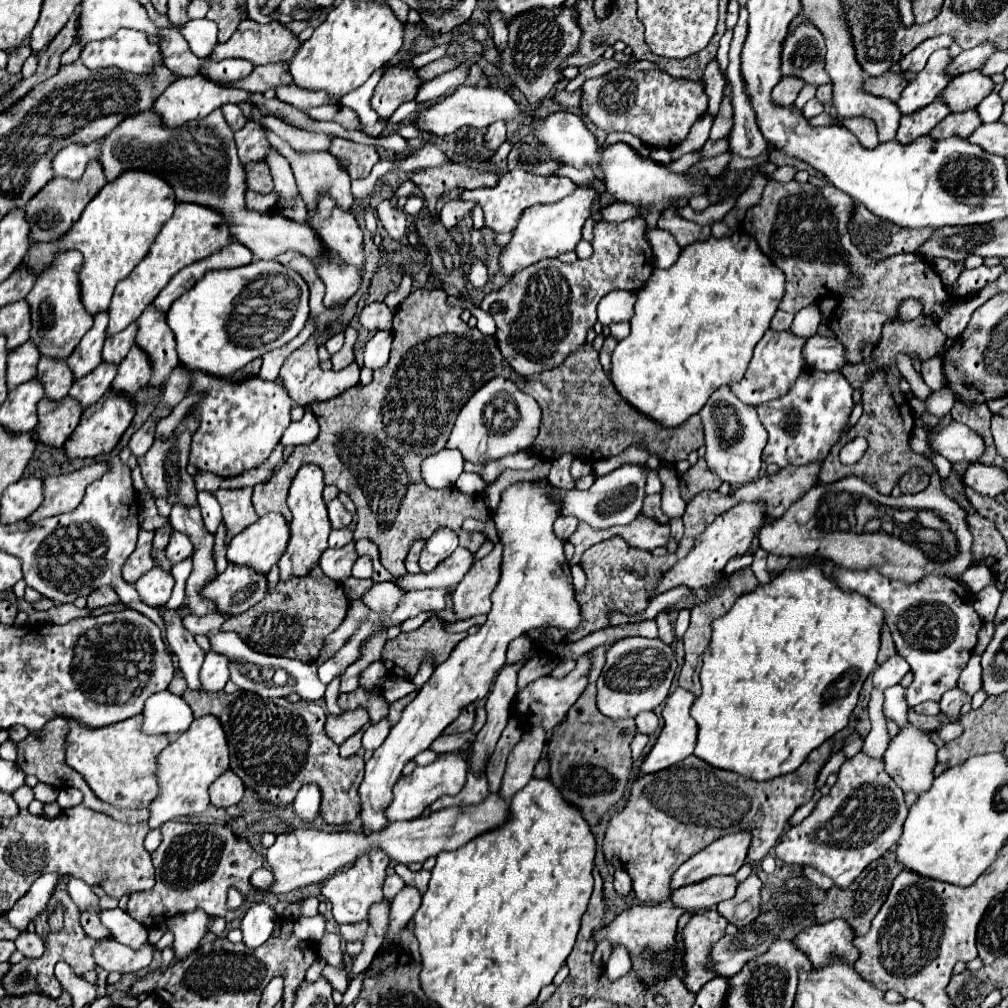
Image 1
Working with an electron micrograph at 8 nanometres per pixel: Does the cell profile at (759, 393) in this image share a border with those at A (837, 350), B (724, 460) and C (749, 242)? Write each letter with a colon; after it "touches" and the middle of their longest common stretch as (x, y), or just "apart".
A: touches (803, 354)
B: touches (739, 398)
C: touches (751, 358)

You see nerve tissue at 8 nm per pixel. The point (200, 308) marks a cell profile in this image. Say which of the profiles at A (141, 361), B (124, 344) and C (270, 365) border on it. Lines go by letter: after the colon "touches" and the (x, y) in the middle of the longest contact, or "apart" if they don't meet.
A: apart
B: apart
C: touches (289, 341)

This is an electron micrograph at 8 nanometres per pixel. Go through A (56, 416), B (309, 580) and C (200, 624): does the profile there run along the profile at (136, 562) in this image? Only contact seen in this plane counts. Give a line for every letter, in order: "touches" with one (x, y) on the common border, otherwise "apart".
A: apart
B: apart
C: apart

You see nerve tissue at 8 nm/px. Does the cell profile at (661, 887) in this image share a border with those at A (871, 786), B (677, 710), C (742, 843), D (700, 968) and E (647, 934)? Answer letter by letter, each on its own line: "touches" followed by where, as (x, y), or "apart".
A: touches (780, 836)
B: touches (666, 767)
C: touches (711, 843)
D: apart
E: touches (655, 903)

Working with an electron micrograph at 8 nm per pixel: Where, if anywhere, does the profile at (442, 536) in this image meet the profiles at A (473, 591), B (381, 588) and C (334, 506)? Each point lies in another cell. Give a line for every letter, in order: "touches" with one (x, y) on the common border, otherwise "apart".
A: apart
B: apart
C: apart

